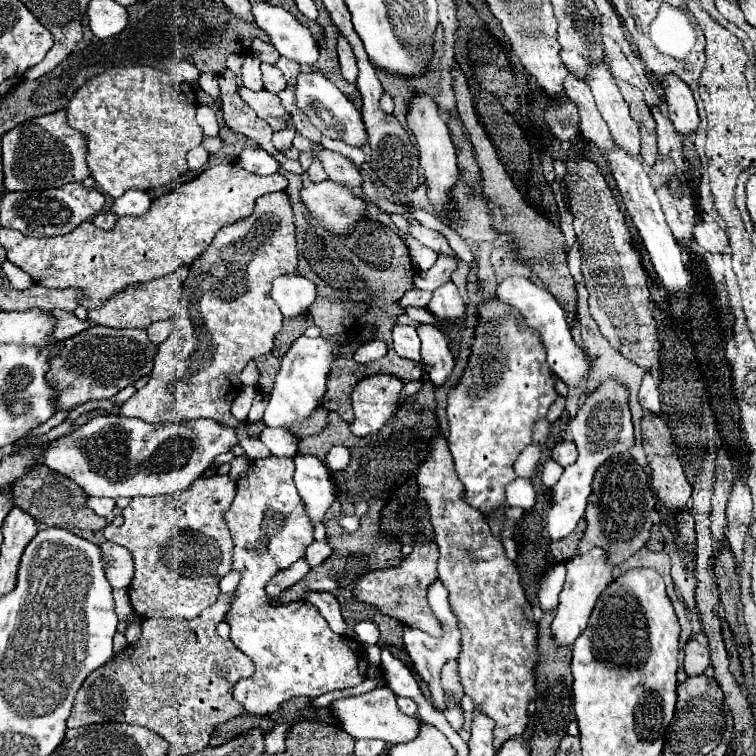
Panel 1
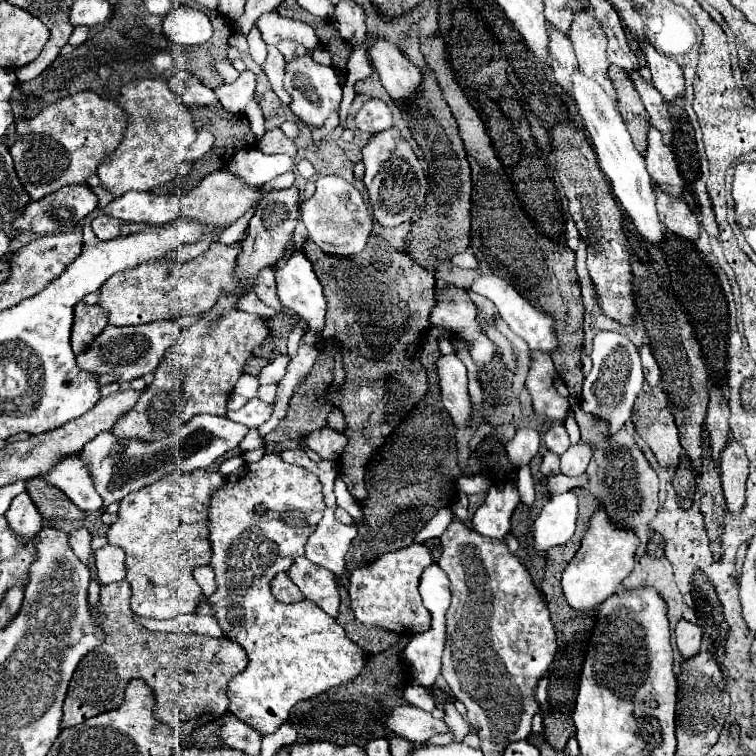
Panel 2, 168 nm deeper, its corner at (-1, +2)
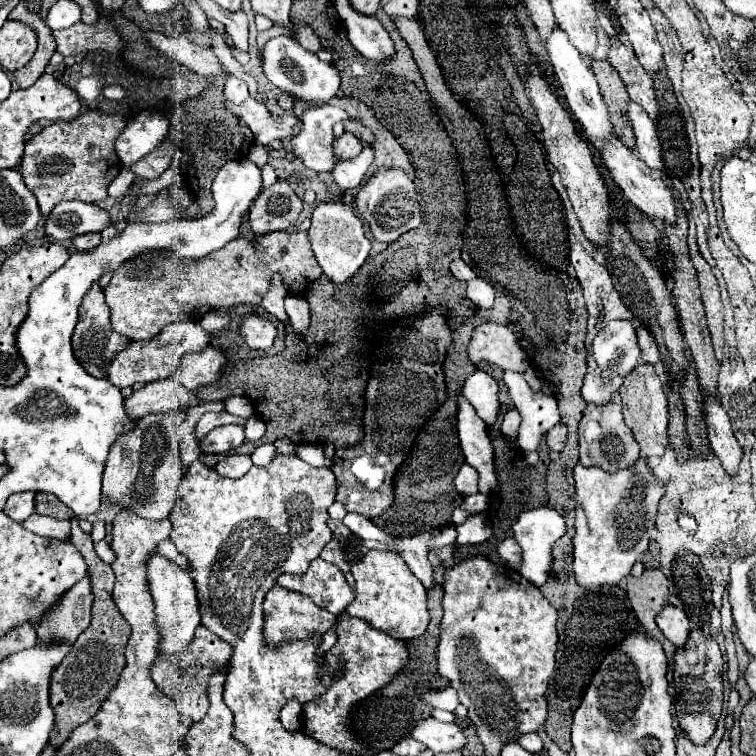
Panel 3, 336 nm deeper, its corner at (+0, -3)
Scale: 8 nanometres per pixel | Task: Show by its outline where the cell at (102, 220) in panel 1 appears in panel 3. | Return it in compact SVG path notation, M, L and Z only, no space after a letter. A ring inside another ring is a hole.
M86 233L76 239L72 239L72 251L88 251L100 245L100 235L98 233Z

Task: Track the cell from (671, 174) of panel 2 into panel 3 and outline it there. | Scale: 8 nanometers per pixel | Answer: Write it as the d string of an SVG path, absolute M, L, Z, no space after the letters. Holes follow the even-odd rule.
M628 101L628 119L632 123L632 131L636 137L636 151L638 157L652 169L662 169L662 147L656 135L656 127L652 123L652 119L648 117L648 113L638 105Z

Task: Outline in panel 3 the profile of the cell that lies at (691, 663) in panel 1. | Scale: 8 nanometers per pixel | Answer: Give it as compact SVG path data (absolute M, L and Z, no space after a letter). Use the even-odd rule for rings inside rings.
M664 605L664 609L656 615L656 625L664 633L664 637L670 639L676 647L682 647L686 643L690 633L690 623L680 607Z

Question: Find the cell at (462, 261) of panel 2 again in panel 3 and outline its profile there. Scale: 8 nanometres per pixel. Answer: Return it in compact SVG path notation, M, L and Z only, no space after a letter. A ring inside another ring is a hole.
M462 259L452 261L452 263L450 263L450 271L452 271L452 275L454 275L456 279L460 279L460 281L468 281L468 279L474 277L474 271L472 271Z

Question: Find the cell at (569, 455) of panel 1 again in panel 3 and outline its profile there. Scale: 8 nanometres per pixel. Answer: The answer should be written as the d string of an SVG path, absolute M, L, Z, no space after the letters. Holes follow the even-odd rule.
M558 423L552 431L548 431L546 443L548 443L550 451L562 451L562 447L566 445L566 427L564 427L564 423Z

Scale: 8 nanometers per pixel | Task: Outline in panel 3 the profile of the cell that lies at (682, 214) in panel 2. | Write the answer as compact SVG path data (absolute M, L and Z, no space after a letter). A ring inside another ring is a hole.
M612 133L608 137L608 143L602 147L602 161L606 165L606 169L610 171L610 177L614 179L614 183L622 189L622 193L648 217L658 217L662 221L670 221L676 219L676 209L674 209L674 201L672 201L672 191L664 185L664 181L660 177L650 177L650 169L638 159L636 151L630 151L628 147L624 147L624 143L620 143L620 139L616 139L616 135Z

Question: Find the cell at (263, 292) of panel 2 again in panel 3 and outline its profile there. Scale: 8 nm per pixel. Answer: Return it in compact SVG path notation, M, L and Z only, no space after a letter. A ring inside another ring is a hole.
M308 231L238 237L204 259L180 259L176 251L152 251L152 255L124 261L114 271L104 295L112 313L112 327L132 341L150 341L174 321L194 321L212 309L236 303L260 305L276 273L290 291L306 291L320 279L322 271L314 259Z

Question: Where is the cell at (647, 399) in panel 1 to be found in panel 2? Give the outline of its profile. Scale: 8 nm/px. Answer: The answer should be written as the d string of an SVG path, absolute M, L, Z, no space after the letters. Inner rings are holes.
M649 346L641 348L641 362L643 362L643 372L645 372L645 380L649 386L657 386L659 384L659 366L649 350Z

